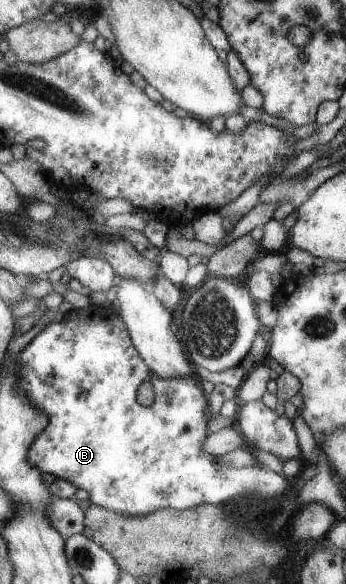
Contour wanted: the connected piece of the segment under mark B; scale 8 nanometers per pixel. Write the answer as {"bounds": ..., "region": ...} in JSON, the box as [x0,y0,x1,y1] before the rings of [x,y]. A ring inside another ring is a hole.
{"bounds":[17,304,294,516],"region":[[[92,304],[88,308],[82,310],[72,309],[60,322],[52,322],[46,326],[17,356],[21,357],[21,376],[23,387],[26,392],[33,398],[34,404],[38,404],[38,408],[46,410],[49,414],[49,426],[45,429],[38,440],[34,443],[33,448],[29,452],[30,464],[34,464],[41,469],[41,472],[52,474],[56,480],[67,480],[70,484],[74,484],[77,489],[86,490],[90,494],[90,503],[100,506],[124,516],[148,516],[152,512],[159,509],[172,508],[175,510],[187,510],[188,508],[198,507],[200,504],[216,504],[221,505],[225,501],[238,496],[255,496],[259,500],[276,499],[282,494],[290,494],[294,488],[294,480],[286,478],[284,475],[276,474],[270,469],[261,466],[252,466],[252,468],[234,468],[234,466],[222,466],[216,456],[206,453],[204,450],[206,441],[206,410],[208,410],[208,402],[204,396],[203,389],[198,380],[188,380],[188,378],[158,378],[154,376],[154,372],[149,370],[138,352],[132,345],[132,341],[126,326],[119,313],[116,313],[108,306],[98,306]],[[150,382],[150,386],[154,389],[155,400],[151,406],[141,406],[138,404],[137,391],[144,384]]]}

